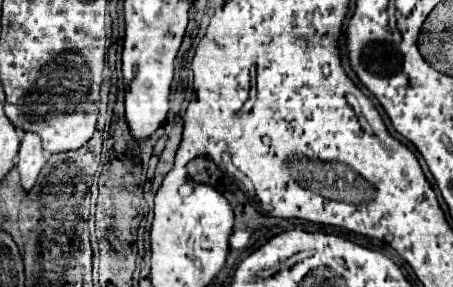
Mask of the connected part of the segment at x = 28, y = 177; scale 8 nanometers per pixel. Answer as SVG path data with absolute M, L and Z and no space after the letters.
M25 132L19 154L17 154L17 168L21 174L21 186L25 192L29 192L35 186L35 180L41 172L41 168L47 162L47 154L41 148L41 138L33 132Z

